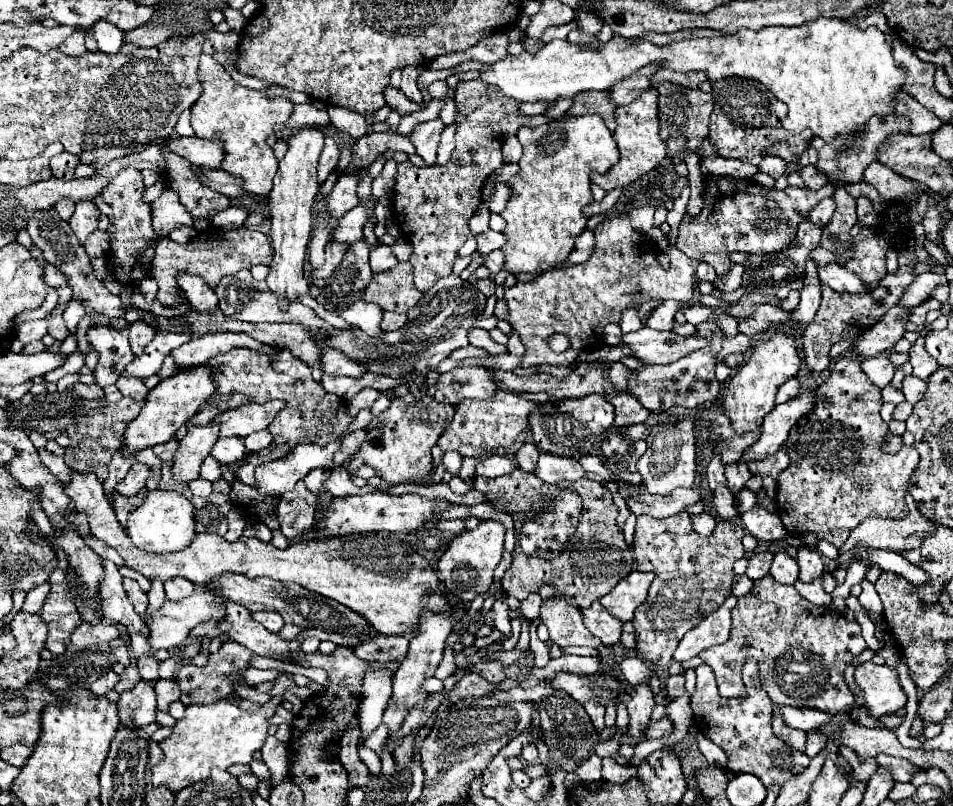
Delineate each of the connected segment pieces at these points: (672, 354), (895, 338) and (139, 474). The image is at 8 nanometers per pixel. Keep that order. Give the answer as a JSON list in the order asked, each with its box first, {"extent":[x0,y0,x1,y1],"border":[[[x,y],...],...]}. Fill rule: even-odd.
[{"extent":[623,326,709,364],"border":[[[649,326],[625,334],[623,342],[629,344],[635,350],[635,358],[643,360],[645,364],[669,364],[687,356],[689,352],[709,346],[709,338],[701,338],[699,334],[679,336],[673,330],[659,332],[651,330]]]},{"extent":[855,304,909,358],"border":[[[901,304],[893,306],[893,310],[889,310],[877,322],[877,326],[863,332],[863,336],[855,344],[857,354],[861,358],[871,358],[871,356],[891,350],[907,332],[905,330],[907,322],[909,322],[909,310],[905,310]]]},{"extent":[115,462,151,494],"border":[[[135,462],[135,464],[131,466],[131,470],[127,472],[127,476],[115,486],[115,490],[117,490],[119,494],[137,494],[137,492],[145,486],[145,482],[147,482],[149,476],[151,476],[149,466],[141,464],[141,462]]]}]

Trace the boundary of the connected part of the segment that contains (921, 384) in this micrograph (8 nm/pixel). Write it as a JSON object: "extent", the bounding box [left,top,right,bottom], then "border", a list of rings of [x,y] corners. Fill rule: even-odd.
{"extent":[903,376,927,404],"border":[[[907,376],[903,380],[903,394],[909,404],[917,404],[923,398],[925,390],[927,390],[927,382],[917,376]]]}

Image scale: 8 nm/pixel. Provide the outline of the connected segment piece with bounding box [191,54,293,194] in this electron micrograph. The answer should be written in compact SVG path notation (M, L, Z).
M201 56L199 78L203 86L201 98L191 106L191 126L197 138L221 138L225 142L225 170L243 178L243 190L251 194L269 194L277 160L273 150L265 144L267 136L275 132L275 124L285 124L291 116L293 104L283 98L269 100L263 92L247 90L233 82L229 72L215 62L213 56Z

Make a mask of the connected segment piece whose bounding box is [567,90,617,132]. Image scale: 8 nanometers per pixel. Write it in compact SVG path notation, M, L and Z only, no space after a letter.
M609 90L603 92L583 92L573 98L573 106L569 108L567 116L581 116L581 114L599 114L603 116L607 128L615 130L615 108L617 104L611 98Z

